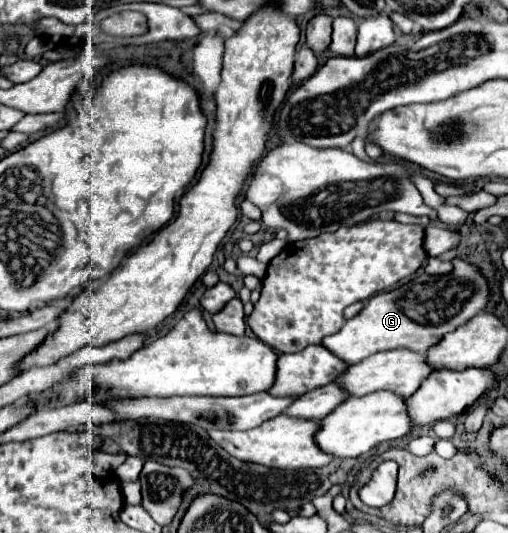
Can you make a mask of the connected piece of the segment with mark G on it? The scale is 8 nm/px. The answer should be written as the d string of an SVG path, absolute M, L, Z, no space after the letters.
M455 258L455 268L449 274L431 276L421 272L419 278L413 278L391 292L375 294L355 318L345 322L337 334L327 336L323 346L347 364L357 364L375 352L393 348L411 348L413 352L425 354L447 332L453 332L485 310L489 296L491 290L487 278L479 272L479 268L467 260Z

